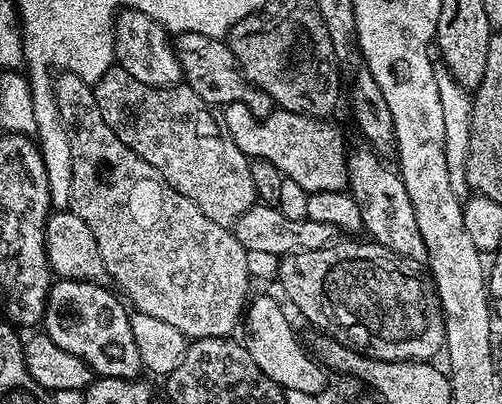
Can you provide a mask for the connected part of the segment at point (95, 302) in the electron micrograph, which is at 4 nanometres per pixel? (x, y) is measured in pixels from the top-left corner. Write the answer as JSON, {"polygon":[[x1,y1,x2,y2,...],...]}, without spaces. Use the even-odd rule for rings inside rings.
{"polygon":[[55,279,50,285,50,293,46,295,46,309,40,321,41,331,52,338,52,342,56,342,60,350,76,354,76,358,83,360,95,377,139,379,143,371,142,359,136,346,136,338,132,334,127,305,109,287,106,289,101,288,102,286,101,283,90,280]]}

